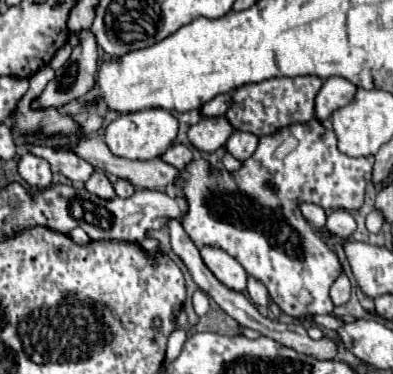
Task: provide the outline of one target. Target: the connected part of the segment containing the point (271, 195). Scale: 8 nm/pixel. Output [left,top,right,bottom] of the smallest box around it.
[178,119,374,317]

